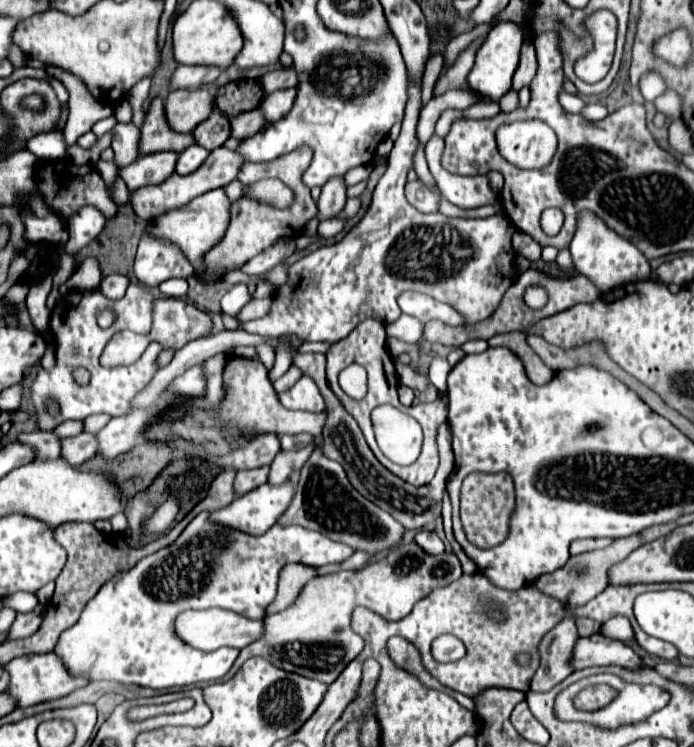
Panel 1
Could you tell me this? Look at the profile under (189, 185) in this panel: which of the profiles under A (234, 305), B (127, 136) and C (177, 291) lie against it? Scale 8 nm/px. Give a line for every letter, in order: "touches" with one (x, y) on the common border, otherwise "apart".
A: apart
B: apart
C: apart

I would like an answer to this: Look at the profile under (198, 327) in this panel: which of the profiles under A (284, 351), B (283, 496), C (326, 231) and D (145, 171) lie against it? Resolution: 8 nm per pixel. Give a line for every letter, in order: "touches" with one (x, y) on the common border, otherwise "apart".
A: apart
B: apart
C: apart
D: apart

